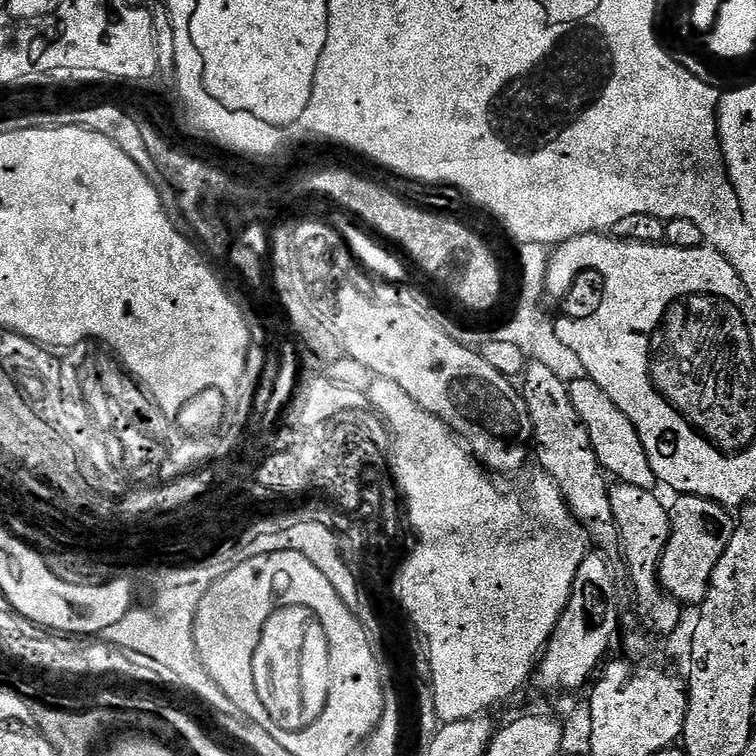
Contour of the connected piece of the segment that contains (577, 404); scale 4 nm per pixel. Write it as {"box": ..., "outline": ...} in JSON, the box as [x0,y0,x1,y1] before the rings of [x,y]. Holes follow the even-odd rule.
{"box":[568,378,658,489],"outline":[[[583,378],[568,384],[570,402],[574,402],[574,410],[578,410],[578,418],[586,426],[590,434],[590,442],[594,454],[598,454],[598,462],[605,473],[617,481],[630,486],[642,486],[655,489],[658,481],[650,466],[650,458],[646,458],[646,450],[642,446],[642,438],[638,438],[638,430],[634,430],[634,422],[614,406],[614,398],[598,386],[598,382]],[[616,476],[616,477],[615,477]]]}

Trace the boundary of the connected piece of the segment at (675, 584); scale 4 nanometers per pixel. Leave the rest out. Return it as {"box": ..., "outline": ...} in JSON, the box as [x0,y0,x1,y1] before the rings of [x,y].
{"box":[660,494,737,606],"outline":[[[680,494],[675,499],[668,508],[672,533],[662,554],[660,582],[681,605],[699,606],[708,593],[714,566],[718,566],[726,546],[730,546],[730,538],[734,538],[737,521],[729,509],[710,498]]]}

